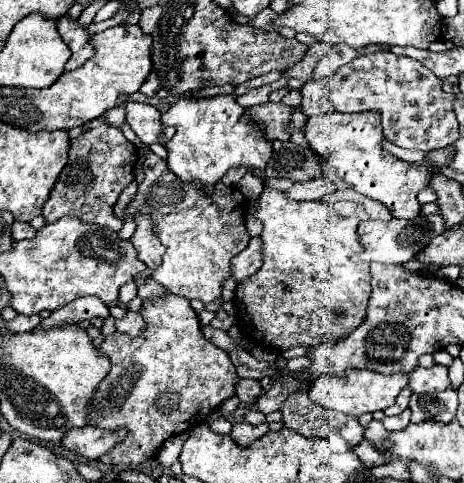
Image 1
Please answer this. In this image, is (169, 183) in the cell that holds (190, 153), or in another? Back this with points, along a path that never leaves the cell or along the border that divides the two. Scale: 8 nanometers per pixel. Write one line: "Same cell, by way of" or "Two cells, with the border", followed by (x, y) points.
Two cells, with the border (166, 160), (169, 170), (175, 176), (188, 183), (198, 183), (207, 196), (213, 195), (215, 186), (221, 181)

